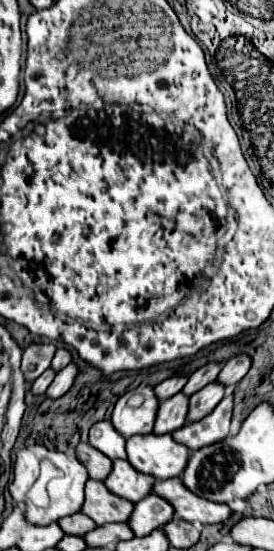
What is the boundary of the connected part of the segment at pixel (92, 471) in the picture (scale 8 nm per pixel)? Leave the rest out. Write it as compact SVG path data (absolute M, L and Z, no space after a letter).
M80 443L76 447L76 453L78 453L78 459L86 465L88 475L92 479L104 481L110 475L110 471L112 471L112 459L106 457L104 453L100 453L98 449L94 449L90 443Z

